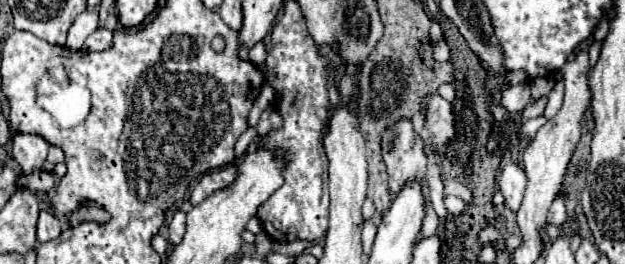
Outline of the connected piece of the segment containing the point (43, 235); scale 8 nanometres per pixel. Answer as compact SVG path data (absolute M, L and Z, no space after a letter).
M42 210L40 218L38 218L38 242L48 242L60 236L60 222L56 220L56 216L52 212Z

